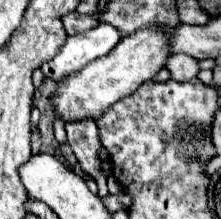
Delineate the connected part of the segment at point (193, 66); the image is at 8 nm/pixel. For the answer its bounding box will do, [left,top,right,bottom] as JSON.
[166,54,200,82]

